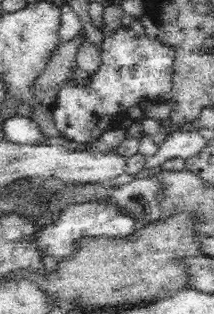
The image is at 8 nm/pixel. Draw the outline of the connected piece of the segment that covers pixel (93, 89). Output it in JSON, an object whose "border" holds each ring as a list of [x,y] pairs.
{"border":[[[121,27],[116,31],[116,33],[110,33],[104,28],[101,30],[104,33],[104,42],[102,49],[100,51],[100,59],[101,59],[101,66],[99,67],[99,72],[96,75],[89,76],[87,84],[80,85],[77,81],[73,82],[73,85],[66,84],[69,87],[61,87],[61,92],[59,93],[58,99],[54,102],[53,106],[51,107],[52,114],[54,116],[54,121],[56,122],[56,127],[58,128],[60,134],[64,136],[65,139],[69,139],[69,141],[73,141],[75,143],[81,144],[88,144],[92,143],[96,139],[101,136],[101,134],[107,131],[109,128],[114,127],[115,122],[119,120],[122,116],[126,113],[126,109],[131,106],[139,106],[144,101],[160,101],[160,102],[167,102],[168,93],[171,92],[171,80],[173,76],[173,68],[174,68],[174,56],[175,51],[172,50],[171,46],[161,43],[158,38],[149,38],[147,35],[143,35],[141,37],[137,37],[133,35],[133,33],[129,30],[128,27]]]}

